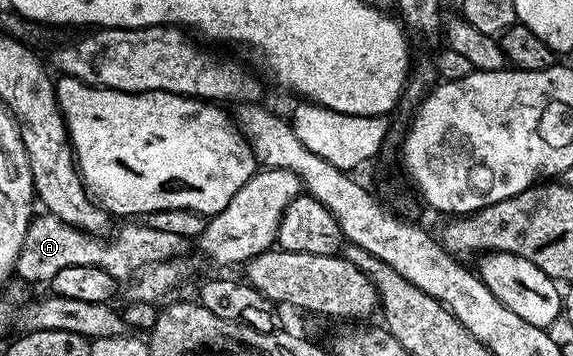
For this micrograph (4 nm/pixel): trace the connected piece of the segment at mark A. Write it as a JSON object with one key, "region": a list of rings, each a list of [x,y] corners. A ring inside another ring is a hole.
{"region":[[[49,212],[37,215],[29,221],[26,238],[23,240],[22,250],[19,252],[18,262],[16,263],[17,277],[28,284],[34,282],[49,283],[55,274],[69,266],[86,266],[94,265],[99,269],[104,269],[117,282],[131,281],[134,274],[140,272],[143,268],[153,265],[154,263],[167,263],[172,259],[185,252],[190,246],[189,241],[182,239],[178,234],[163,233],[162,230],[153,230],[142,222],[126,222],[114,236],[108,240],[106,238],[90,235],[80,228],[72,227],[68,223],[62,222],[61,219]]]}

